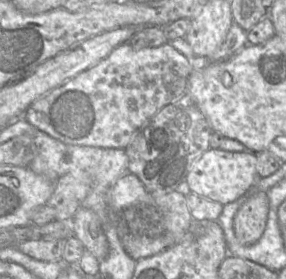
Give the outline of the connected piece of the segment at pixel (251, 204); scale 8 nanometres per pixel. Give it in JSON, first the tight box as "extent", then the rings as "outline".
{"extent":[234,192,268,246],"outline":[[[257,192],[241,205],[234,218],[234,232],[243,246],[252,246],[262,237],[268,220],[267,192]]]}

